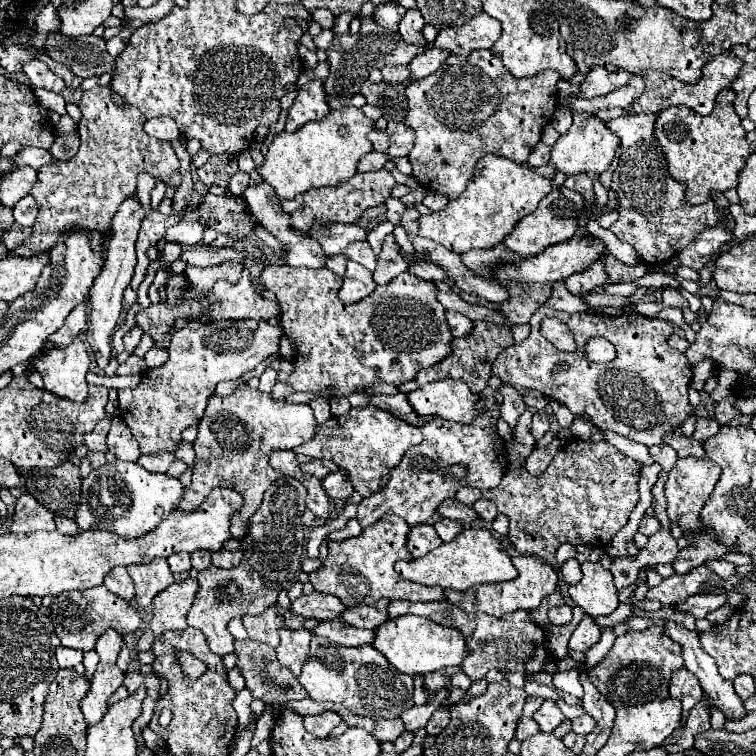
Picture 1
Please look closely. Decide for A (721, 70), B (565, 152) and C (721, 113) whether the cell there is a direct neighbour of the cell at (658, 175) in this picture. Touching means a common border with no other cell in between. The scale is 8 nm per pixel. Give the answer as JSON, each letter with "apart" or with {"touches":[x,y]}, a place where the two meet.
{"A":{"touches":[645,112]},"B":{"touches":[613,133]},"C":{"touches":[668,170]}}

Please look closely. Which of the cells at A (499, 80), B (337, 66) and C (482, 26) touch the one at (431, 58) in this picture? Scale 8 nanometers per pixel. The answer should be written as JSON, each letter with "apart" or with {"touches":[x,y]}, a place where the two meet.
{"A":{"touches":[431,73]},"B":{"touches":[418,55]},"C":{"touches":[440,50]}}

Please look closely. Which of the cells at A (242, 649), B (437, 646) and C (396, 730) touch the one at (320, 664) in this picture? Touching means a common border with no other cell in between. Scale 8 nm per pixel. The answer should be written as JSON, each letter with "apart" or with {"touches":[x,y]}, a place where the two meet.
{"A":{"touches":[303,687]},"B":{"touches":[390,662]},"C":{"touches":[387,719]}}

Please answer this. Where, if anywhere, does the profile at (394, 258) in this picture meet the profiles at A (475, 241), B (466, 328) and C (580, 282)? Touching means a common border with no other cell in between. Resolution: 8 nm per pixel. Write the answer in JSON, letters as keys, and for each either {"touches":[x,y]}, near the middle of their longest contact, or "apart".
{"A":"apart","B":"apart","C":"apart"}

